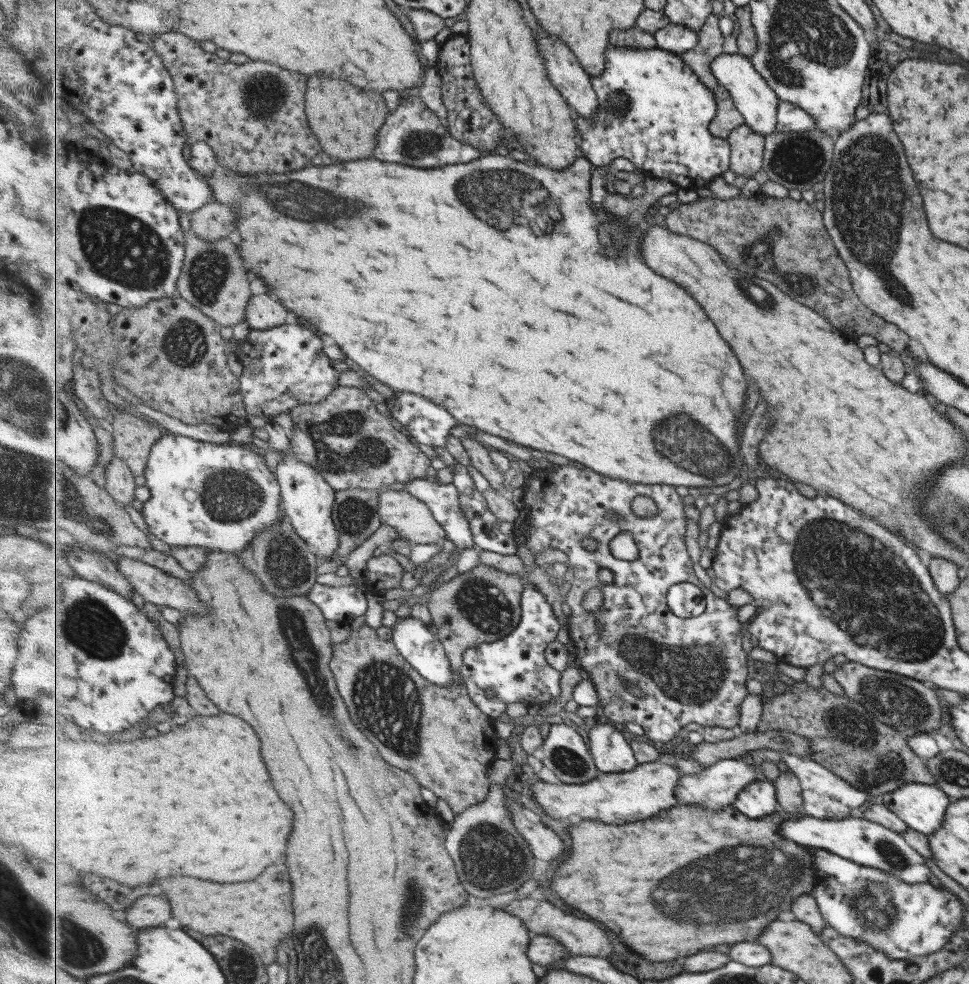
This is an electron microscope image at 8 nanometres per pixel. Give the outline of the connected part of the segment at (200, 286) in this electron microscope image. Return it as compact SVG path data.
M193 228L186 231L185 236L185 266L177 281L179 296L187 299L204 313L208 313L221 323L221 326L234 327L245 321L247 306L252 299L251 279L238 246L226 237L216 242L208 242L198 236Z

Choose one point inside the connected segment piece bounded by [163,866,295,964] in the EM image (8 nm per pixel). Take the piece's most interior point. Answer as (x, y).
(260, 912)

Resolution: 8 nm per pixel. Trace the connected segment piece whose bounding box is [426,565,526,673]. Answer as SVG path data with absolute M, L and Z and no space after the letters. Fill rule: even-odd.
M479 565L437 587L427 602L432 623L438 629L451 667L461 672L464 653L480 642L492 643L511 634L522 620L522 596L526 582L519 574L508 574L493 566Z

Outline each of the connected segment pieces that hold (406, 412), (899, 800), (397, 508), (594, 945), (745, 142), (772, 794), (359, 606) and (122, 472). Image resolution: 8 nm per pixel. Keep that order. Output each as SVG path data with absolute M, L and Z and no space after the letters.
M396 391L395 399L388 402L388 413L416 442L445 448L451 430L459 422L445 408L417 393Z
M907 782L883 793L881 800L908 828L929 835L941 826L950 798L934 784Z
M383 490L379 496L382 524L389 525L415 544L439 544L446 536L444 526L436 519L429 504L405 490Z
M527 896L511 902L503 909L523 919L533 934L551 936L561 941L573 955L609 958L615 952L615 946L611 944L611 938L607 936L607 932L603 928L599 928L595 922L579 920L579 918L563 912L561 908L555 908L551 902L538 901Z
M742 124L727 139L732 149L732 167L740 177L752 178L764 169L765 136L760 136Z
M757 780L749 784L732 805L754 819L782 809L778 801L776 785L769 780Z
M317 584L307 595L329 621L335 621L342 626L350 625L359 616L367 612L366 592L360 586L326 586Z
M113 456L106 466L106 488L119 505L131 506L135 499L135 475L122 457Z

